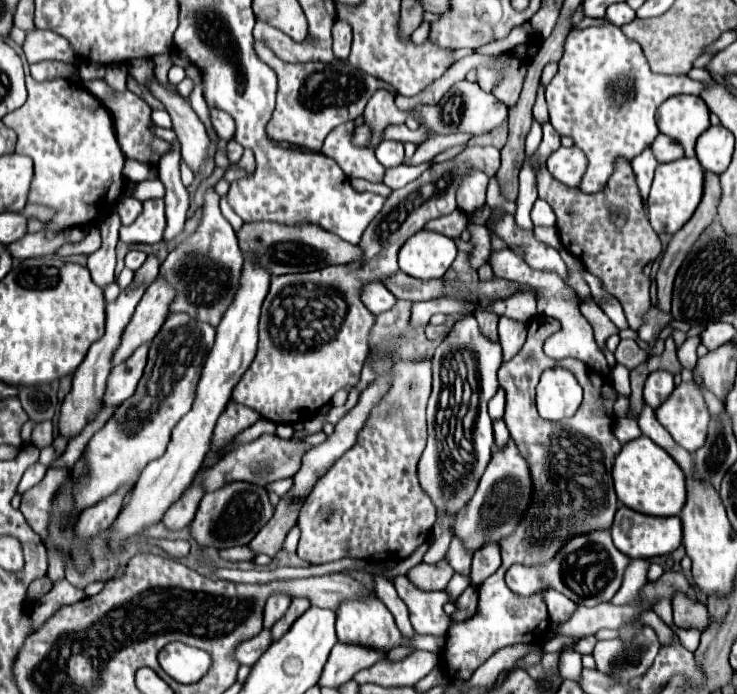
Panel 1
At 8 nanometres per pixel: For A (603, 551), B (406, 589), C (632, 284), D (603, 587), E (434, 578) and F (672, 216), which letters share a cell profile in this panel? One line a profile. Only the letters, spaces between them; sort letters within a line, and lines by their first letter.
A D
B
C
E
F

